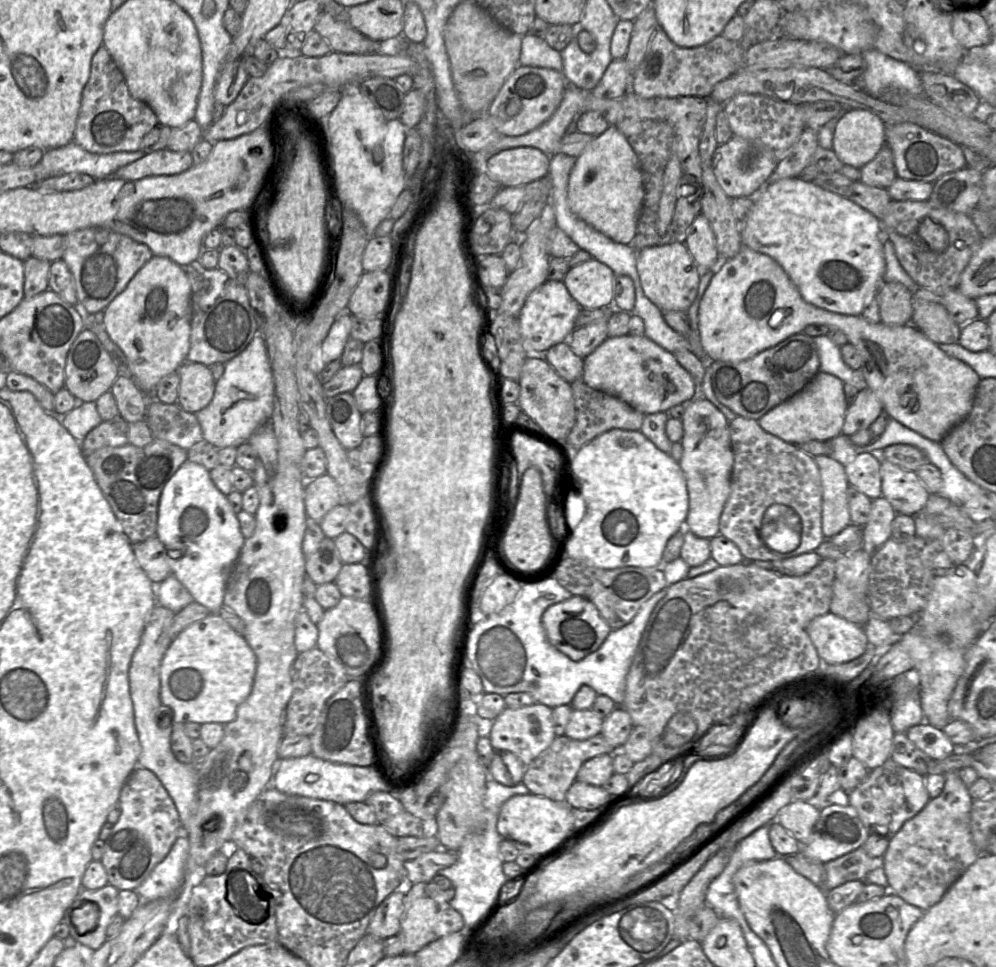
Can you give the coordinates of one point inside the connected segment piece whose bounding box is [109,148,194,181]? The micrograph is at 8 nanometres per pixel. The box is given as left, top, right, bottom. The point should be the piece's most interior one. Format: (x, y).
(161, 162)

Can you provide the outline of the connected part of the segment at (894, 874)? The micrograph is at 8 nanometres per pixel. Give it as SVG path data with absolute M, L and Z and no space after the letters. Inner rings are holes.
M958 771L944 774L942 792L931 798L913 818L890 838L881 865L891 892L923 911L938 903L947 890L980 856L970 826L973 799Z

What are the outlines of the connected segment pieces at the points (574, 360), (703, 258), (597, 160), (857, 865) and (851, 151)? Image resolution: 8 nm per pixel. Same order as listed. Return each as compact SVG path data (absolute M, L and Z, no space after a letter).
M567 341L551 346L545 359L565 381L582 379L584 358L576 355Z
M699 213L687 231L684 241L698 267L699 275L711 271L717 260L715 236L708 219Z
M610 125L575 157L568 181L570 210L611 240L630 244L644 197L642 172L637 155L616 126Z
M859 847L841 857L824 864L826 872L825 889L829 891L845 882L865 880L867 874L876 866L876 861Z
M847 109L837 121L832 149L843 164L861 168L885 145L885 131L886 124L875 113Z

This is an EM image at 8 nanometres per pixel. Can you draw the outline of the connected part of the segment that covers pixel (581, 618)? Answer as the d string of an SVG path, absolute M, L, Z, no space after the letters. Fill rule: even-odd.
M575 595L549 606L542 614L542 624L549 642L575 662L596 651L612 631L590 600Z

